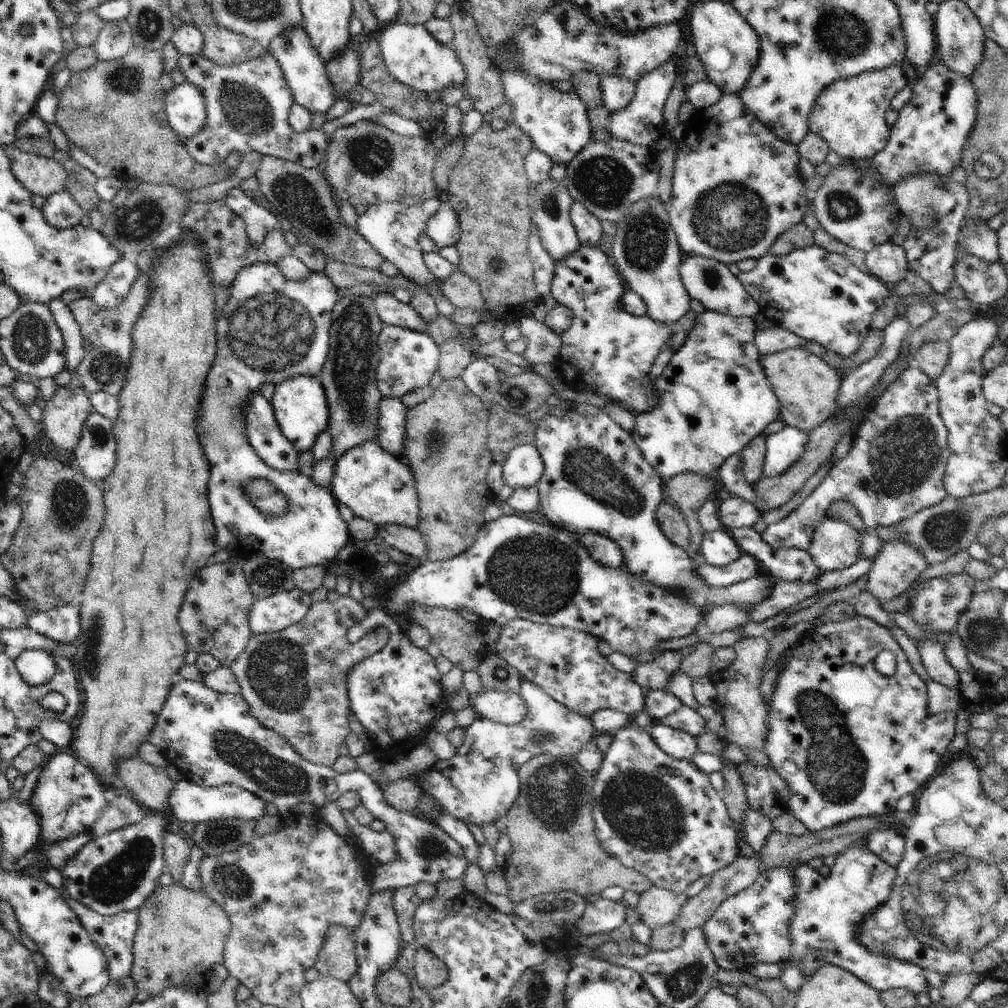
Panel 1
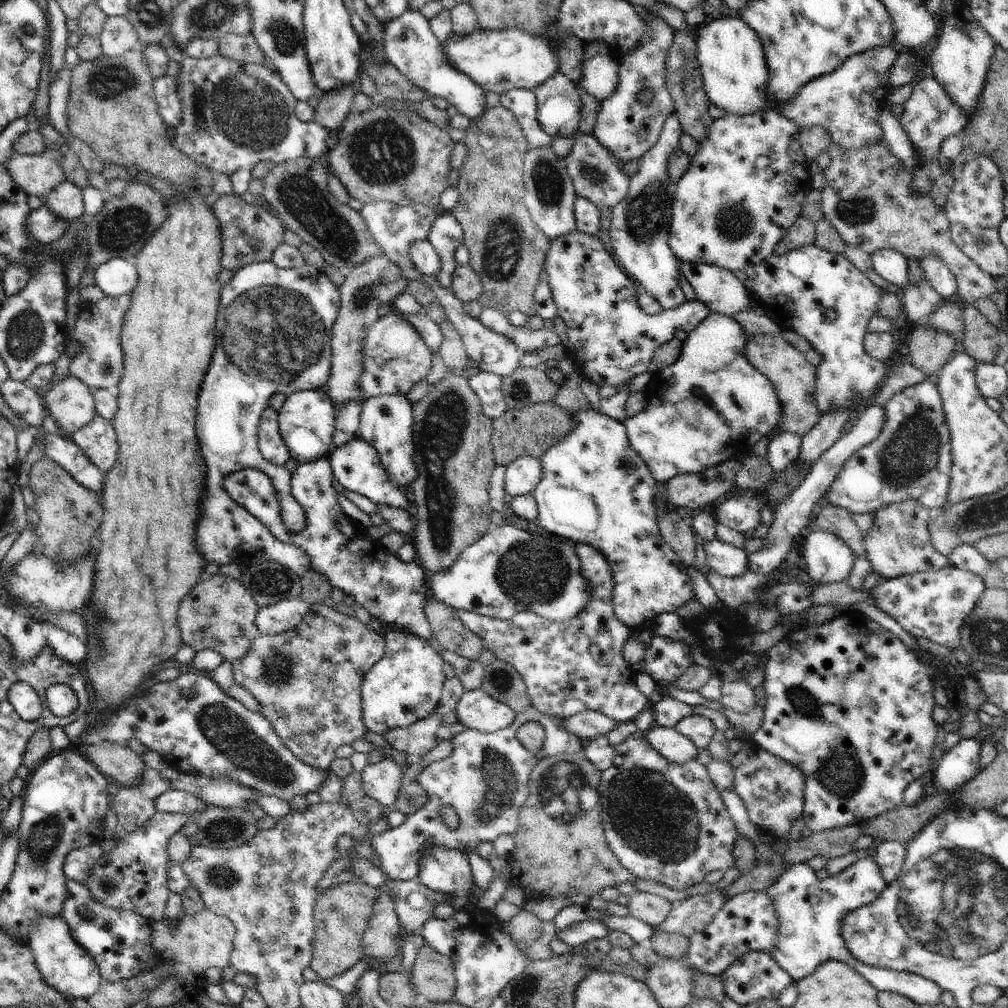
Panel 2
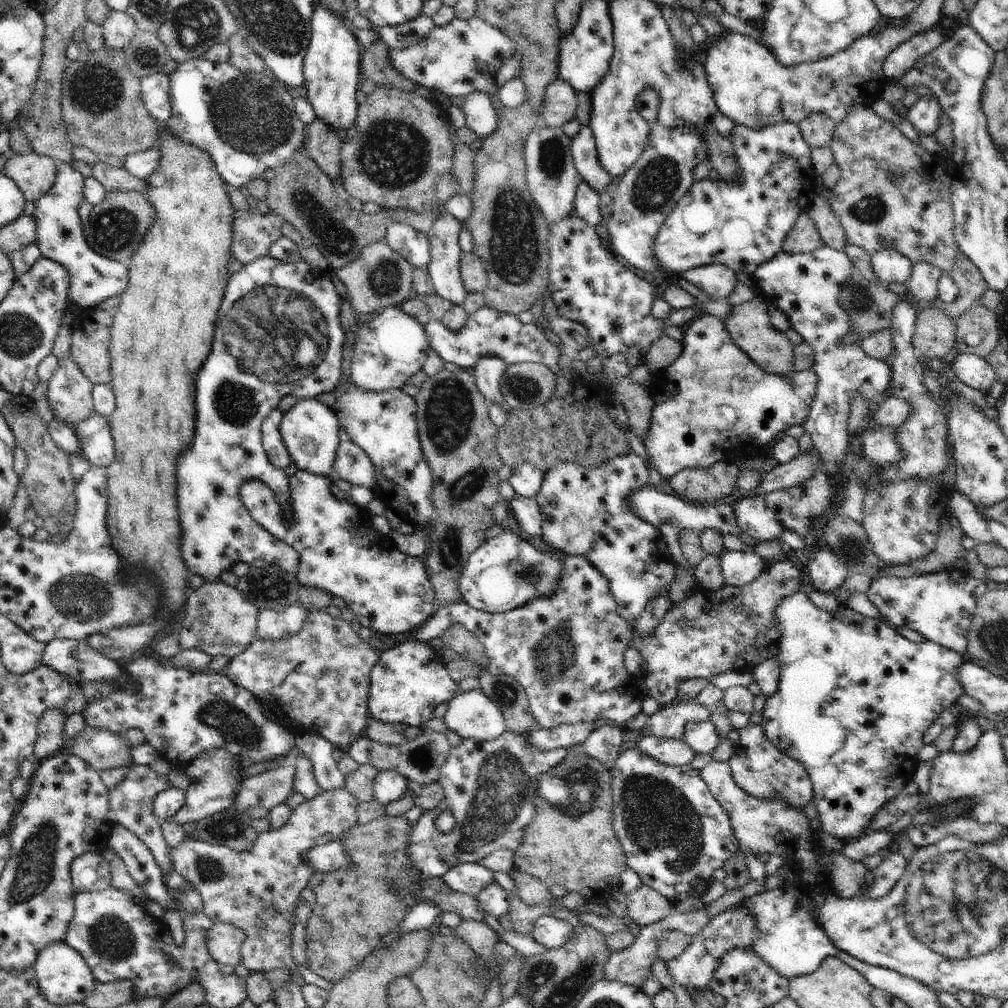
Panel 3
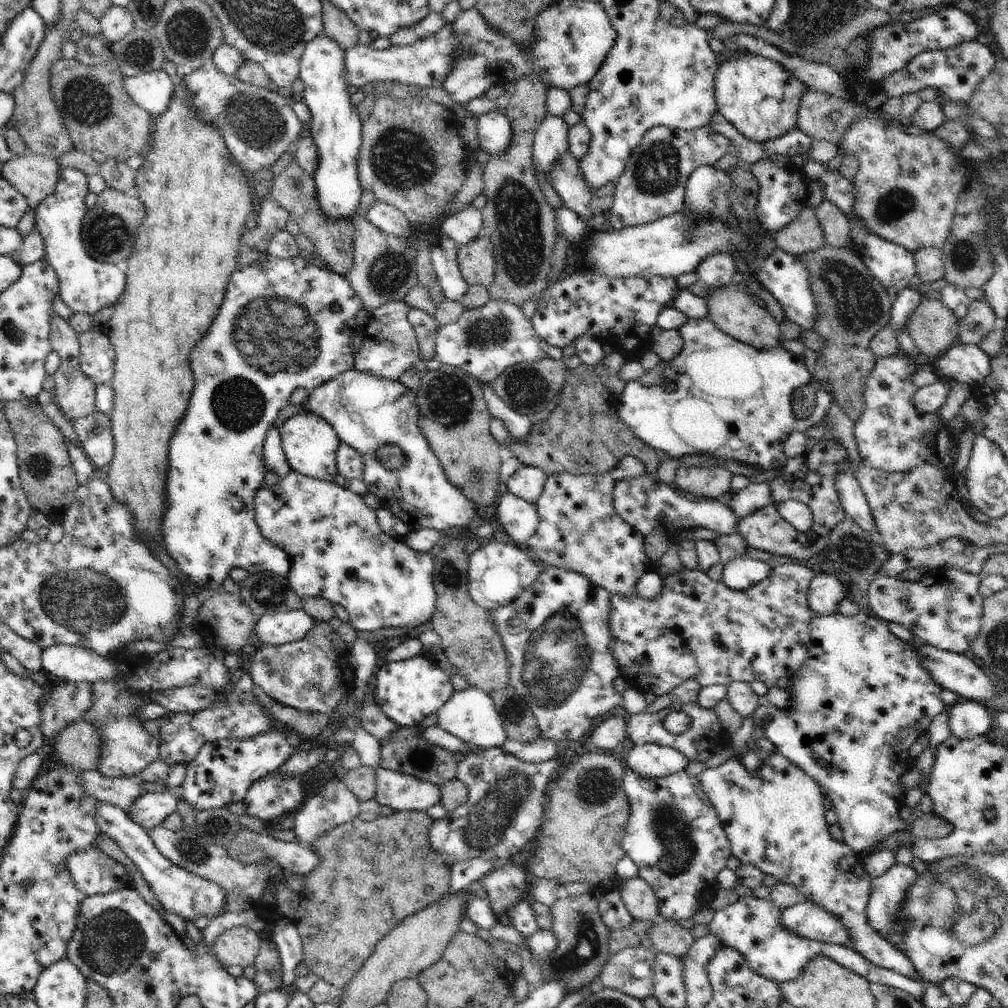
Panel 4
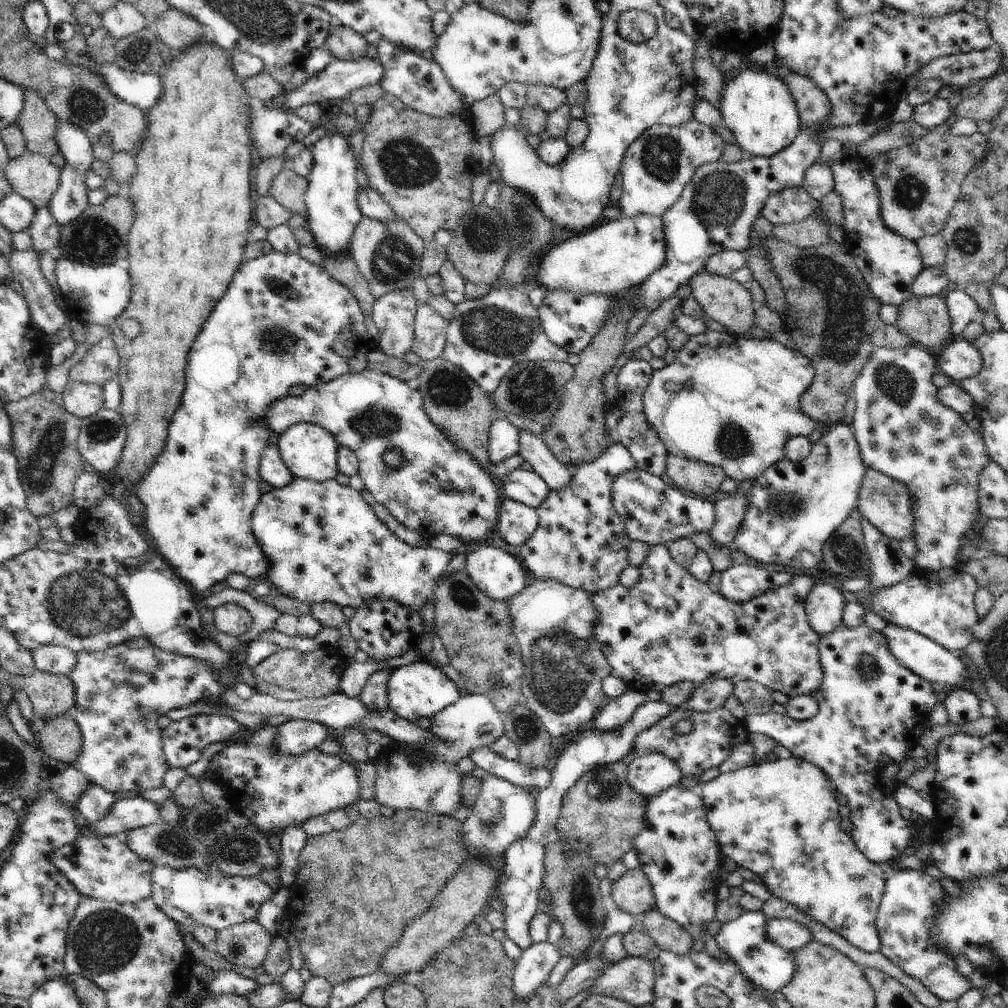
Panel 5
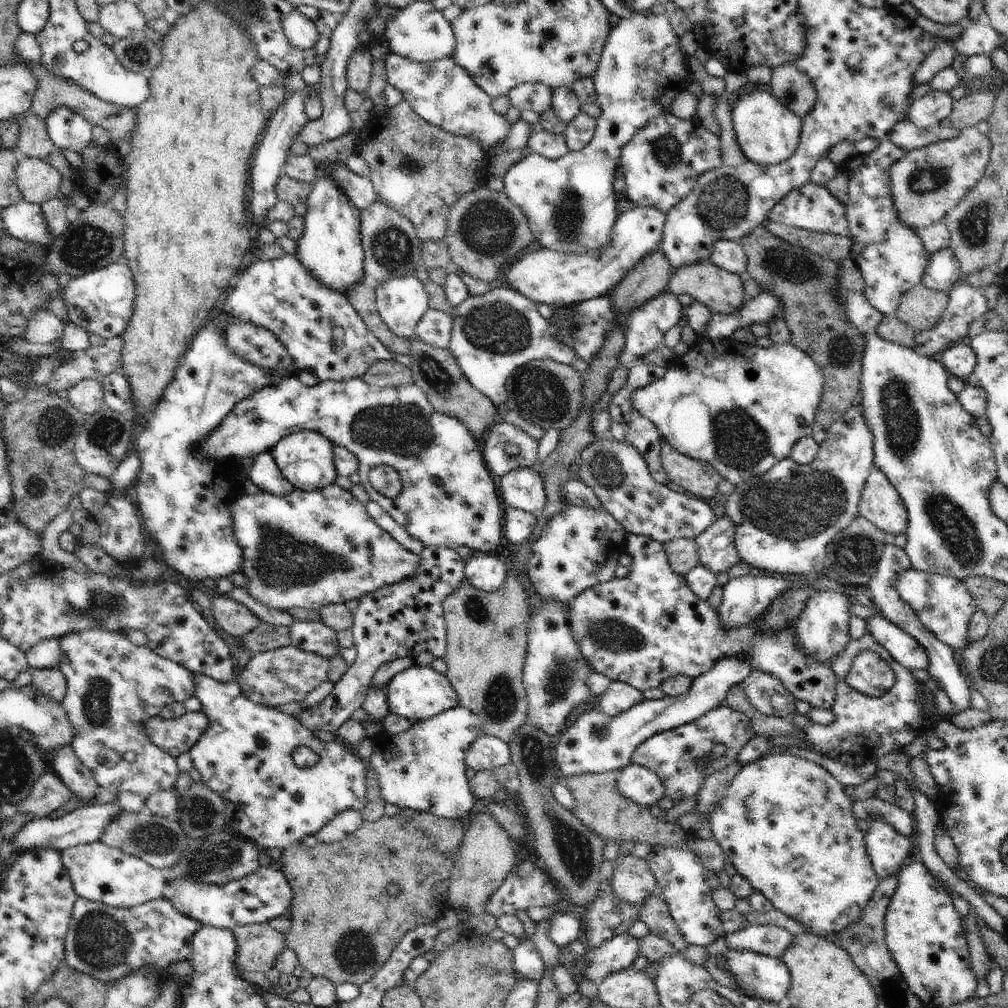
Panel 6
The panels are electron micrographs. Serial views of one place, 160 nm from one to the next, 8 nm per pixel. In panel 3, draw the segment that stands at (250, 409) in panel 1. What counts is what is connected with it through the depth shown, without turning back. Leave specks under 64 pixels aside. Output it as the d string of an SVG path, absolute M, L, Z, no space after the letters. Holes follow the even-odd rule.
M274 409L261 424L261 439L269 461L280 470L288 468L292 464L286 445L282 440L279 428L283 412Z

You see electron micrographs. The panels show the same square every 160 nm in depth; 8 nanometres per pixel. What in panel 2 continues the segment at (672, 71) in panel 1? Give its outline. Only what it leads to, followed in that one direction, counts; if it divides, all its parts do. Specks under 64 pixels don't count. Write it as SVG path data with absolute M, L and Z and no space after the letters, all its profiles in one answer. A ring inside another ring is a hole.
M638 8L640 18L647 26L648 34L641 43L622 55L617 62L619 81L616 90L605 101L600 102L594 136L617 161L622 163L641 159L658 142L663 124L675 112L674 99L666 88L667 56L673 43L675 30L654 10ZM647 87L653 89L654 99L650 106L642 106L637 99L638 92Z

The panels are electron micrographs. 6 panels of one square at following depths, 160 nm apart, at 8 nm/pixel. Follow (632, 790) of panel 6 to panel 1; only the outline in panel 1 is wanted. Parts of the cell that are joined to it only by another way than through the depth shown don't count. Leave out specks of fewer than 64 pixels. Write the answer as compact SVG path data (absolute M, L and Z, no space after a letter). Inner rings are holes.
M659 722L653 726L649 734L661 750L679 760L691 761L692 756L697 754L699 750L696 737L682 730L662 725Z

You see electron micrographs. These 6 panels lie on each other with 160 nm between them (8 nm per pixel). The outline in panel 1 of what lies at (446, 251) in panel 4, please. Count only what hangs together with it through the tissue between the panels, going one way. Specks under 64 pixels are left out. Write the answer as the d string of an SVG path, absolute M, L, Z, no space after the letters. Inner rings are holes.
M450 200L440 204L436 214L426 222L428 236L436 244L436 250L456 247L461 239L460 222L456 210L452 208Z

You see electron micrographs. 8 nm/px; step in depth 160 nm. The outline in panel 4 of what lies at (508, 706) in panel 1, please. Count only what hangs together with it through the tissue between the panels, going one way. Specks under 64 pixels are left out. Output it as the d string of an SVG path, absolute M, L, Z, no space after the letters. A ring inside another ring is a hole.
M470 686L461 691L455 690L448 702L445 702L435 713L437 725L465 743L491 749L501 747L507 739L494 699L485 690Z

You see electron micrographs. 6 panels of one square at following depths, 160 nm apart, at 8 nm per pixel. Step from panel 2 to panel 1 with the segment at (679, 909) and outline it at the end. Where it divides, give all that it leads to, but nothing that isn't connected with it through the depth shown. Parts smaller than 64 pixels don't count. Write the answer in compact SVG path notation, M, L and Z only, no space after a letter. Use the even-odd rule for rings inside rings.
M738 854L738 858L736 858L730 866L726 866L723 870L718 870L718 872L712 875L712 881L700 894L688 899L688 902L682 906L678 918L676 918L676 926L685 933L688 932L688 930L692 930L692 928L703 928L704 924L712 918L714 912L728 900L728 898L752 886L761 873L762 868L760 868L760 856L758 854L754 854L752 857L745 857Z

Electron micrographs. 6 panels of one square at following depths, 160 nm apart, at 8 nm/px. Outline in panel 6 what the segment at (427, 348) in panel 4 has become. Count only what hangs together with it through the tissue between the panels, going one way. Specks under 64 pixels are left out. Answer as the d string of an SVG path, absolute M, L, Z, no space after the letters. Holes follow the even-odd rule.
M429 308L416 325L414 337L438 348L448 348L452 329L453 315Z

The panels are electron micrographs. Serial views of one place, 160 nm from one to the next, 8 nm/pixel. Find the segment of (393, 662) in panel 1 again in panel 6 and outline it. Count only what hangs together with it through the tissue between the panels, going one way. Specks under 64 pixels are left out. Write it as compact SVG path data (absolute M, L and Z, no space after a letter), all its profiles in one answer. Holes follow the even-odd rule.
M414 664L391 678L385 689L387 690L389 712L414 723L432 718L434 715L459 705L457 692L452 688L448 679L431 666L423 667Z

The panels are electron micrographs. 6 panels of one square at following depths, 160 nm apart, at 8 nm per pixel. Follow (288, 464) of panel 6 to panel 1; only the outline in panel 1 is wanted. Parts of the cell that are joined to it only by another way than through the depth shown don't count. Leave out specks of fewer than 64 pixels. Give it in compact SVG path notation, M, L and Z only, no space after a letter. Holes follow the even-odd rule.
M292 376L280 384L276 384L274 396L270 402L280 431L292 442L292 446L300 453L310 453L318 434L328 427L329 405L318 376Z

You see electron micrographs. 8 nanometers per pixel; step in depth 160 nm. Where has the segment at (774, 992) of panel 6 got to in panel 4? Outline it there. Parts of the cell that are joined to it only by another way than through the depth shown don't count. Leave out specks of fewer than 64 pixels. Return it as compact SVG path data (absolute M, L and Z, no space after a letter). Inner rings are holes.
M751 896L739 897L733 905L728 905L721 911L715 911L713 920L708 925L709 932L716 935L722 945L734 947L756 974L768 980L783 983L798 978L812 958L824 955L861 977L867 978L869 983L880 983L900 989L911 994L921 1003L923 1002L924 984L898 974L896 971L876 966L864 958L864 955L860 955L859 952L850 948L840 948L834 943L811 941L792 934L781 926L781 912L768 897L766 899L757 899Z

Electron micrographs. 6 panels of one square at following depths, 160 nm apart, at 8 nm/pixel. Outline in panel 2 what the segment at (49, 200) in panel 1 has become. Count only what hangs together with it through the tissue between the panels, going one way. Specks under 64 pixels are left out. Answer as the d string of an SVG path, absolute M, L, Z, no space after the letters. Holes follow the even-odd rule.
M46 205L32 210L27 218L27 234L32 243L48 245L58 240L70 225L64 219L49 211Z

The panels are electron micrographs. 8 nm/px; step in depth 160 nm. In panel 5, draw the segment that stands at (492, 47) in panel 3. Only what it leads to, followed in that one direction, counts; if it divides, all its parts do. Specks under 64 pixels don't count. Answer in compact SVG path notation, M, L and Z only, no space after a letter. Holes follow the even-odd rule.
M367 56L356 60L338 60L333 58L332 62L315 77L308 77L306 82L299 87L289 87L286 93L284 110L294 113L304 105L319 103L325 107L336 101L346 99L347 96L357 88L364 85L379 84L383 77L383 66L379 60L369 59Z

